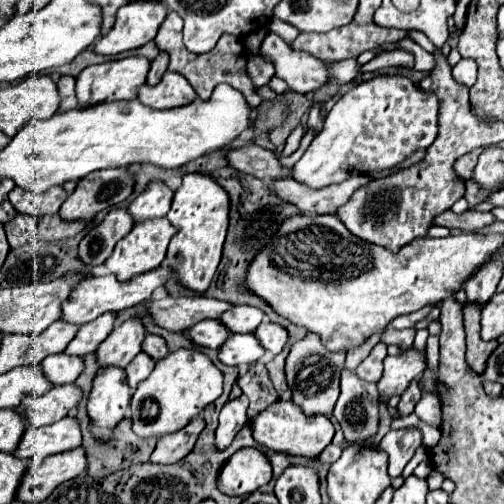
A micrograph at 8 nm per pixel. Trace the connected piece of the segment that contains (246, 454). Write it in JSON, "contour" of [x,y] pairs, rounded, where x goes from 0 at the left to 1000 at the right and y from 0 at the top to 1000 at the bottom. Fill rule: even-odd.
{"contour":[[[504,887],[468,895],[444,923],[433,962],[448,982],[488,986],[508,970],[524,966],[540,950],[540,923],[532,907]]]}

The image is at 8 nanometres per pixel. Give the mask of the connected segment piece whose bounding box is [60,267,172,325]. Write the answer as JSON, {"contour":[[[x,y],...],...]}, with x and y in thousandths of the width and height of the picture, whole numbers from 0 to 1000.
{"contour":[[[313,530],[298,542],[282,542],[274,550],[266,550],[262,558],[234,558],[230,550],[222,546],[202,546],[202,550],[175,550],[167,558],[159,558],[159,565],[151,565],[151,573],[143,573],[143,581],[135,585],[135,597],[127,597],[123,605],[123,621],[119,621],[119,637],[131,637],[131,641],[147,641],[147,645],[167,645],[175,637],[187,637],[190,629],[198,629],[202,621],[234,621],[250,609],[266,609],[282,597],[294,597],[302,577],[317,565],[325,565],[325,554],[321,554],[321,538],[329,542],[341,542],[333,530]]]}

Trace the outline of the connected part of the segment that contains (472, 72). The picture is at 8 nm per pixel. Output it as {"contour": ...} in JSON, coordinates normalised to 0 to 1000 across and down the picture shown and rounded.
{"contour":[[[917,117],[901,137],[897,137],[897,153],[921,169],[921,173],[937,173],[944,161],[944,125],[937,117]]]}

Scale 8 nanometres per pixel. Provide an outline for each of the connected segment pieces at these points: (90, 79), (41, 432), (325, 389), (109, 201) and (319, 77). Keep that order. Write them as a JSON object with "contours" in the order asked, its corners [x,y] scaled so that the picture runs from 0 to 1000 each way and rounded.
{"contours":[[[[250,113],[250,117],[202,125],[202,129],[171,133],[151,157],[151,188],[155,188],[159,212],[194,208],[194,204],[206,204],[206,200],[270,196],[278,169],[290,165],[294,137],[298,137],[298,121],[290,113]]],[[[127,827],[115,839],[91,847],[56,847],[28,895],[40,911],[91,911],[159,883],[159,847],[143,827]]],[[[611,661],[603,673],[579,685],[575,704],[567,712],[567,752],[571,752],[571,768],[579,772],[579,796],[607,823],[619,823],[619,819],[659,823],[675,780],[675,740],[679,732],[687,732],[683,712],[687,712],[683,696],[643,692],[635,669],[623,661]]],[[[246,331],[206,335],[179,343],[155,359],[155,371],[119,415],[119,431],[131,438],[183,435],[202,415],[226,411],[250,399],[266,379],[266,347]]],[[[534,63],[520,85],[520,113],[544,125],[548,153],[563,157],[579,181],[611,185],[635,177],[655,157],[655,137],[615,105],[583,101],[548,65]]]]}

